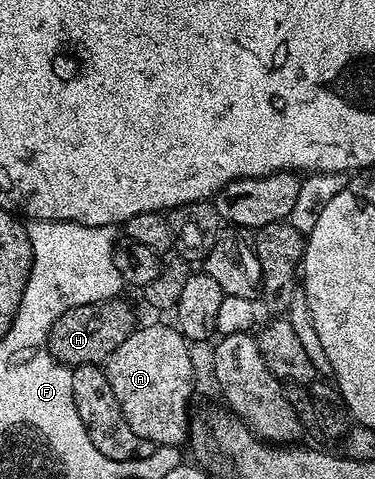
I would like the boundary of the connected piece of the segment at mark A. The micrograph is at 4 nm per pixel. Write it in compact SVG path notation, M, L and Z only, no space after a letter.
M168 325L137 327L111 353L103 370L130 431L152 442L153 446L180 447L190 437L188 404L192 401L192 353L188 350L188 338Z

